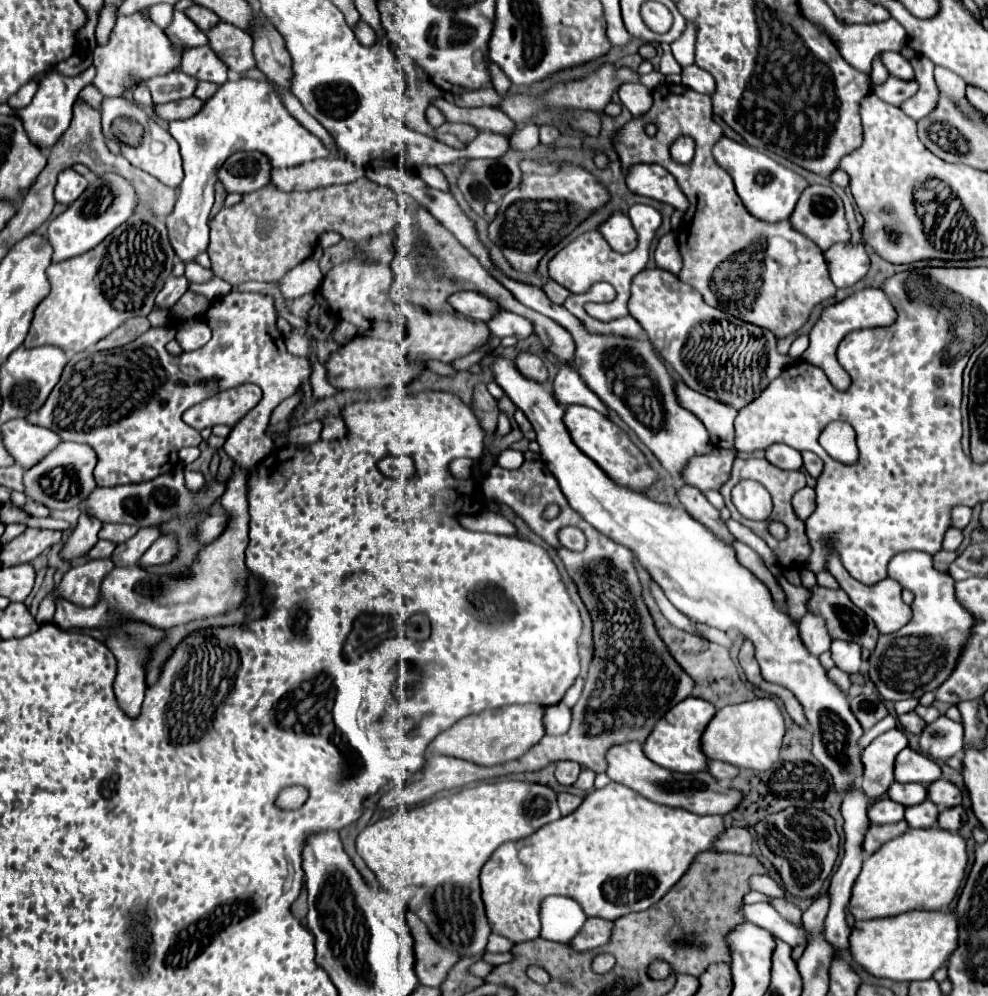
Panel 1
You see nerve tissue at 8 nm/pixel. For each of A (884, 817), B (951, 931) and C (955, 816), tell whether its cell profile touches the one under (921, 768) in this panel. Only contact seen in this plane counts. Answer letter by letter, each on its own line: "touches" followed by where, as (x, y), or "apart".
A: apart
B: apart
C: apart

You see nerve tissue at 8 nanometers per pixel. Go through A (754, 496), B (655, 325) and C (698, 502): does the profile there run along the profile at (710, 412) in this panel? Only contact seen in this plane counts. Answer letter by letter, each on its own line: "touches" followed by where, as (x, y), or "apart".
A: apart
B: touches (707, 396)
C: apart

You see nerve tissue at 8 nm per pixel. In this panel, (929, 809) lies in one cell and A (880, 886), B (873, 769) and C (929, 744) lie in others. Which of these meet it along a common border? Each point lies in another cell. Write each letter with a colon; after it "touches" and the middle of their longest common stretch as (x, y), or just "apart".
A: touches (922, 828)
B: apart
C: apart

